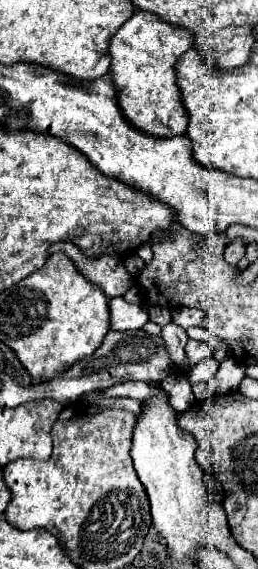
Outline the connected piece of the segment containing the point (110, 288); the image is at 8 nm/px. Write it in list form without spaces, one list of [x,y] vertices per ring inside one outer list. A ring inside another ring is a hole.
[[[59,243],[55,245],[55,251],[63,251],[67,257],[71,257],[85,279],[97,285],[107,297],[125,295],[133,283],[133,277],[127,273],[123,263],[115,263],[113,257],[97,257],[97,261],[87,261],[83,253],[79,253],[79,249],[75,249],[71,243]]]

